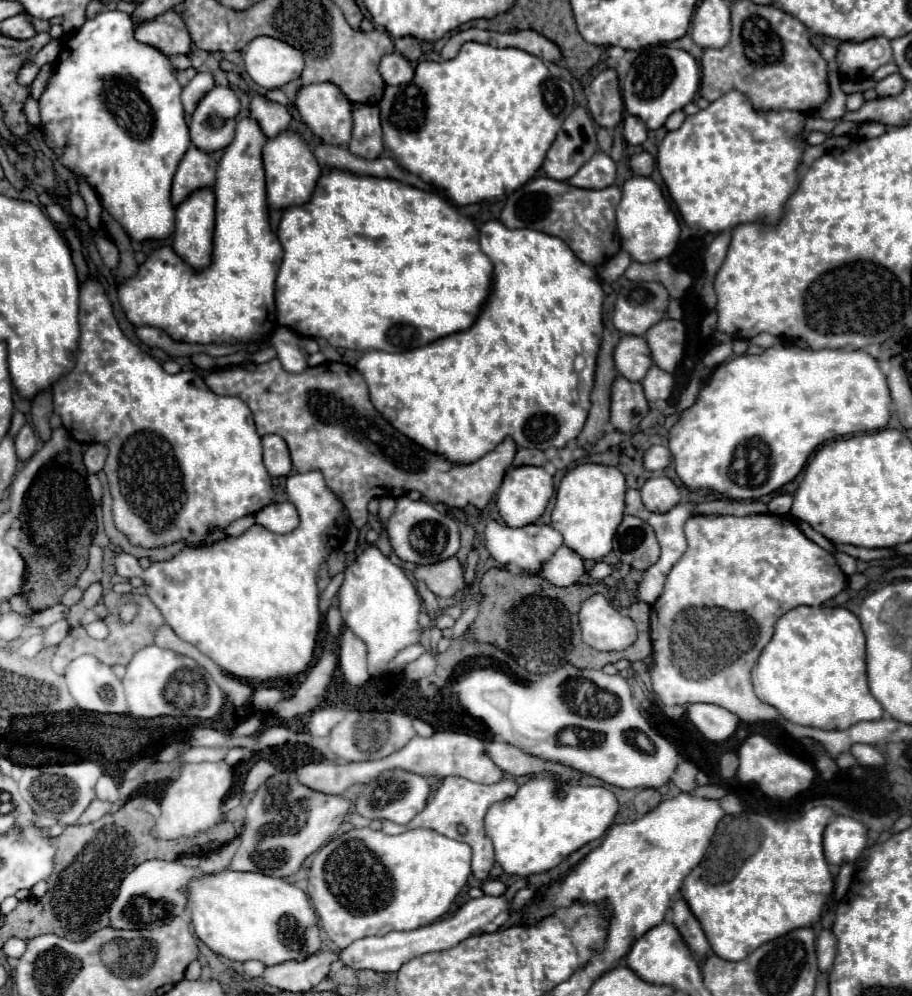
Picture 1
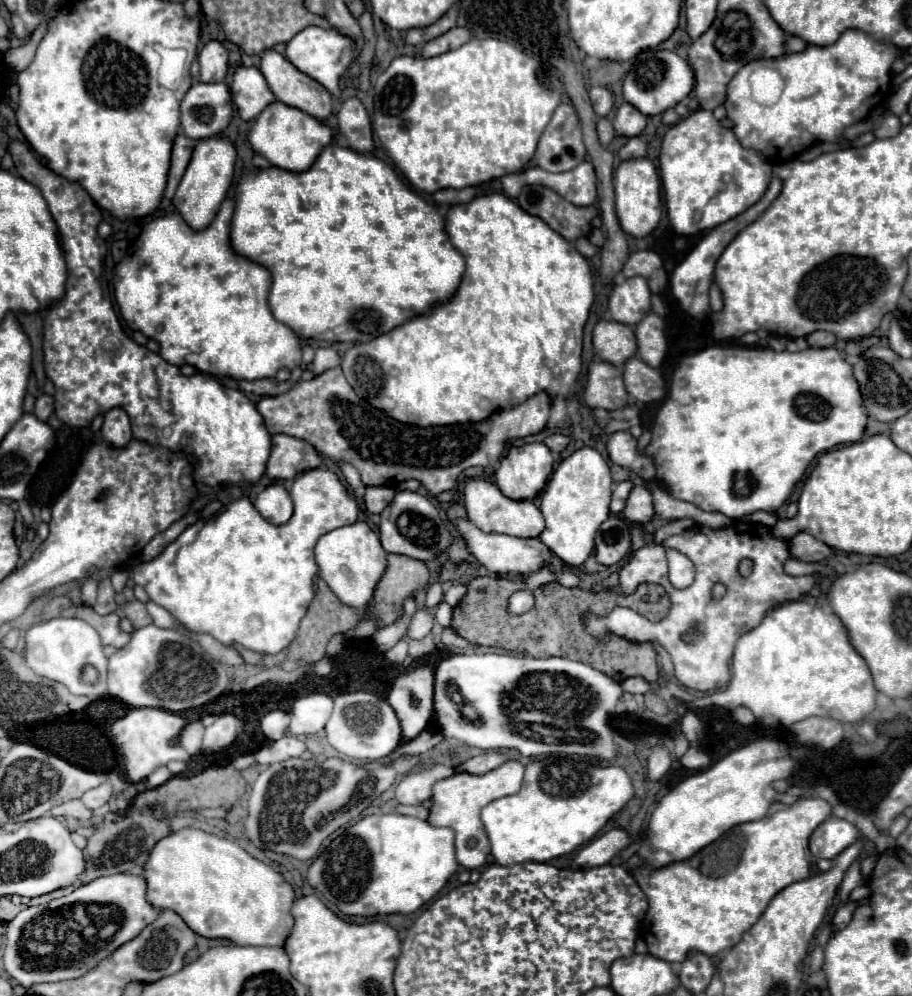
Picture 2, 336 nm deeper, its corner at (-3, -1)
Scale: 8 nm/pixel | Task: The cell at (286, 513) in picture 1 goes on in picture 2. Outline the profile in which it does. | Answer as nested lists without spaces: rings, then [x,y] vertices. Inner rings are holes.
[[[272,484],[266,490],[262,490],[254,506],[272,524],[286,524],[294,512],[290,494],[284,490],[282,484]]]

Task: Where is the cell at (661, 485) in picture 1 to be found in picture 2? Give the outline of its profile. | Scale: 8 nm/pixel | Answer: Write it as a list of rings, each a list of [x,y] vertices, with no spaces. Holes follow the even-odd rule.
[[[634,486],[634,490],[628,496],[624,516],[632,522],[646,524],[654,518],[654,504],[652,504],[652,492],[646,486]]]

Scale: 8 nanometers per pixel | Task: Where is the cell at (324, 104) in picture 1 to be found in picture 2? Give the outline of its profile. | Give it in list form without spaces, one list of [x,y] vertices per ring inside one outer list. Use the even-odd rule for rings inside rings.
[[[266,50],[266,54],[262,56],[260,70],[262,70],[270,90],[274,92],[274,96],[280,102],[284,102],[284,104],[288,104],[292,108],[298,108],[298,110],[314,116],[320,122],[326,122],[330,118],[330,114],[332,114],[332,96],[330,96],[330,92],[322,84],[312,80],[310,76],[302,74],[298,68],[294,68],[282,54],[278,54],[274,50]]]

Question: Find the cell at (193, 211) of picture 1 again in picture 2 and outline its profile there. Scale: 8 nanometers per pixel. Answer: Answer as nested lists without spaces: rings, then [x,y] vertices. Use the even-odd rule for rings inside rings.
[[[216,136],[216,138],[206,138],[206,140],[198,142],[198,146],[194,148],[192,160],[186,168],[186,174],[176,190],[176,196],[172,198],[176,212],[184,218],[184,222],[190,228],[204,230],[212,222],[212,216],[216,216],[216,212],[232,184],[234,162],[236,162],[236,150],[226,138]]]

